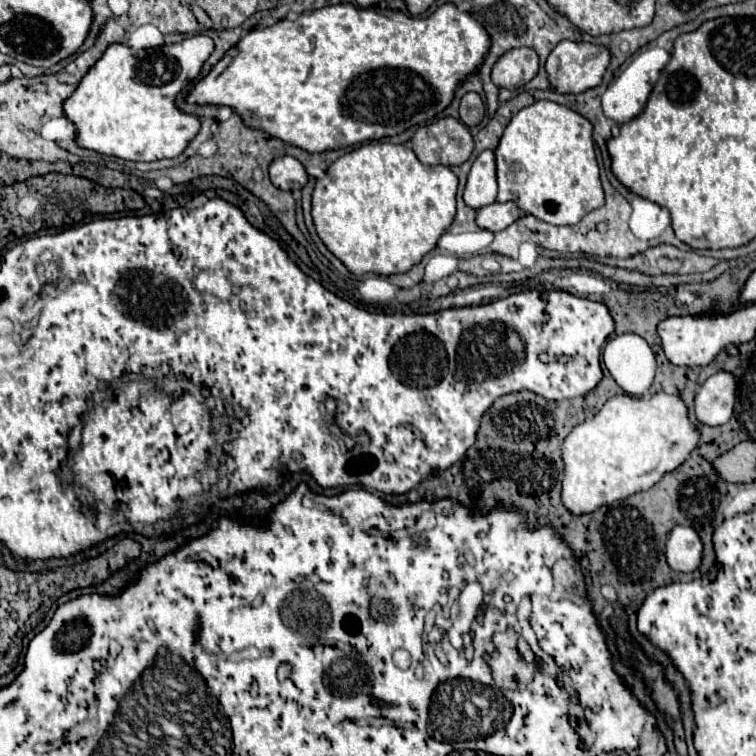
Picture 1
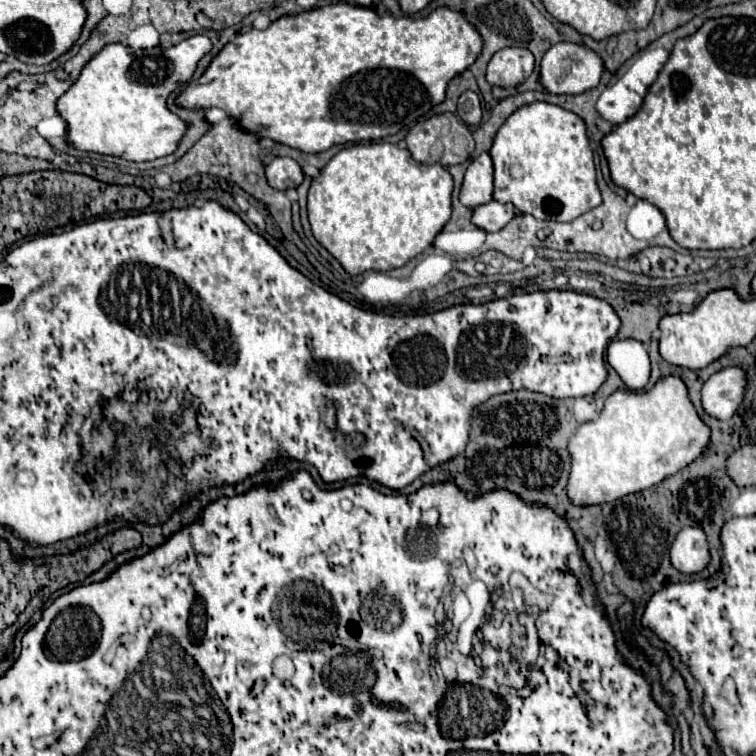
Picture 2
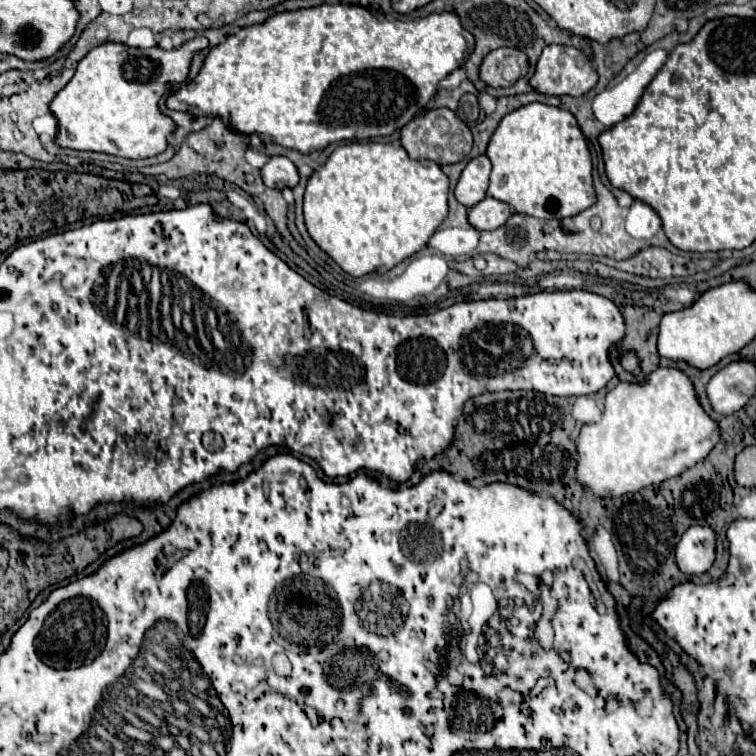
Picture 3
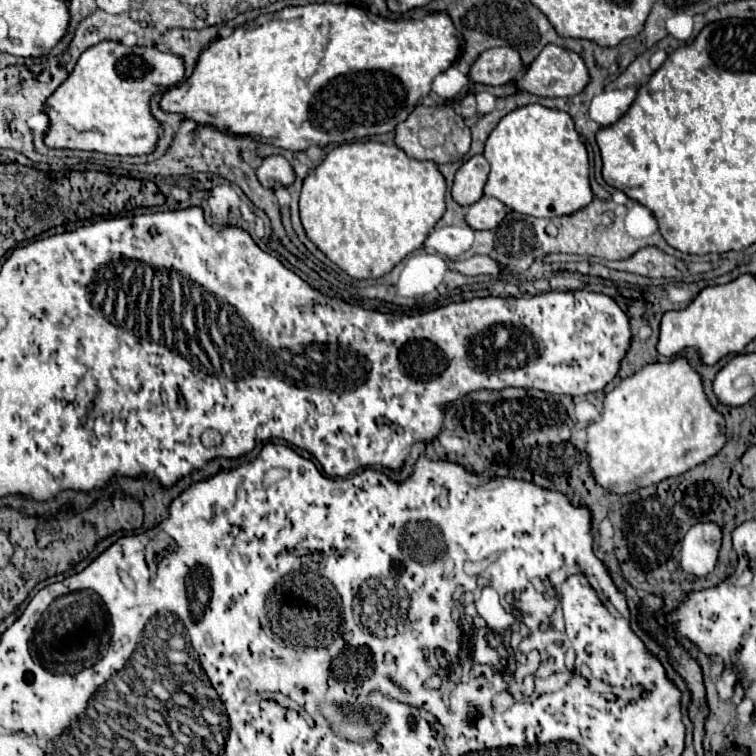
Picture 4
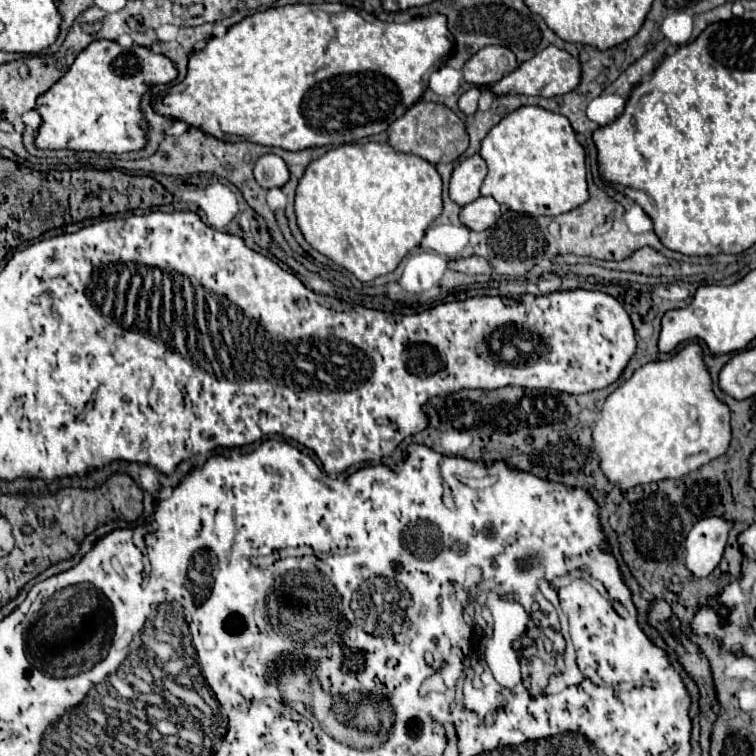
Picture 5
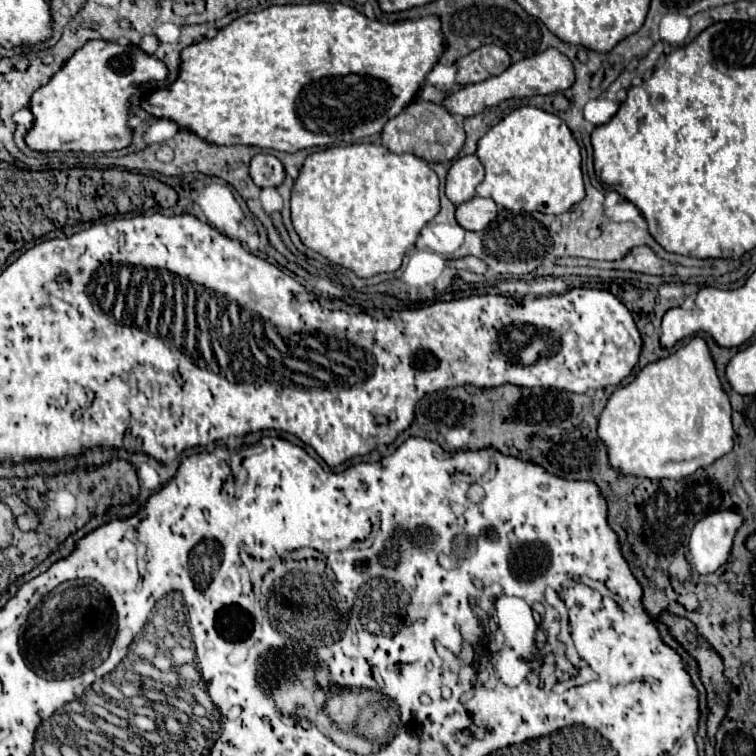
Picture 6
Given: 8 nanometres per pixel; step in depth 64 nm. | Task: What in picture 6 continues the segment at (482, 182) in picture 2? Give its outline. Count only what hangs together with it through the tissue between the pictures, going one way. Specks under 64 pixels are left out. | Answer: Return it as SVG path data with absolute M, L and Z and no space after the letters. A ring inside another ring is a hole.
M462 156L454 160L446 176L446 198L456 206L474 198L474 190L482 178L484 168L476 156Z

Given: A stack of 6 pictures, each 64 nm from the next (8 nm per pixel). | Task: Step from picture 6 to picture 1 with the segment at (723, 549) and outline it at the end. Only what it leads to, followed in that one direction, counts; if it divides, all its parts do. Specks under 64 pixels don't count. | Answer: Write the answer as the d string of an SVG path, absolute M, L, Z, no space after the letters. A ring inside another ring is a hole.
M676 526L666 542L666 560L672 570L694 572L702 564L702 540L690 526Z

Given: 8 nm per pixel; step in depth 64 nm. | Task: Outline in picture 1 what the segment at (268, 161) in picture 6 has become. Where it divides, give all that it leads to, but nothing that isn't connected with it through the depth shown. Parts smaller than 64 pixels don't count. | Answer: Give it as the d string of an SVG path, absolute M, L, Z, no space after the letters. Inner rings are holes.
M278 156L272 160L268 172L272 184L280 190L300 190L308 182L304 166L292 156Z

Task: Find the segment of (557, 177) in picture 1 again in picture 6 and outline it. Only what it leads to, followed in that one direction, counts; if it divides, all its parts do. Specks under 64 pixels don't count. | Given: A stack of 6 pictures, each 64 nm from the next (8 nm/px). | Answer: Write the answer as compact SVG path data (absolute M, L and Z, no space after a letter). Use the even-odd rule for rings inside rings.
M522 106L502 118L496 126L492 126L478 142L476 156L486 168L484 180L478 184L476 194L484 198L492 198L498 206L514 210L514 212L544 212L544 214L562 214L570 210L572 204L584 198L584 182L580 170L580 148L568 130L566 122L560 116L544 112L534 106Z

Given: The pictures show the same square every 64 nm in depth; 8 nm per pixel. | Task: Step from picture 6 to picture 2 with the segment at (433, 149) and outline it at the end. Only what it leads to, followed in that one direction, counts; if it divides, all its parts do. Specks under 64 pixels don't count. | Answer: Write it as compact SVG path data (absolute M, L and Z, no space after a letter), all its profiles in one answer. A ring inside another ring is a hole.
M444 112L444 114L434 114L422 122L416 122L406 138L406 148L410 150L412 158L418 160L418 162L426 162L426 164L442 164L442 166L450 166L450 164L460 164L464 162L470 152L474 150L474 138L472 138L472 132L468 130L466 124L462 124L454 114L450 112Z

